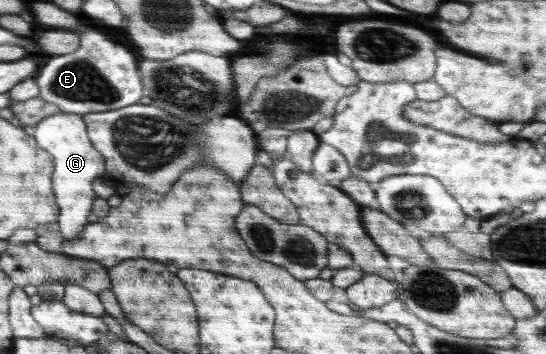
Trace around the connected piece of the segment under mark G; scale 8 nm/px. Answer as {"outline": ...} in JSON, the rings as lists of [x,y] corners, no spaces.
{"outline":[[[57,113],[34,125],[33,135],[41,148],[52,155],[55,171],[52,174],[53,191],[57,191],[57,203],[61,203],[57,222],[58,231],[64,241],[77,239],[86,224],[95,217],[97,195],[93,192],[93,181],[103,177],[106,171],[104,157],[93,147],[88,136],[85,120],[81,115]]]}

